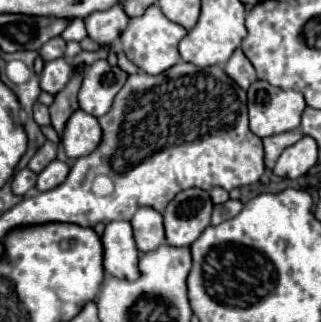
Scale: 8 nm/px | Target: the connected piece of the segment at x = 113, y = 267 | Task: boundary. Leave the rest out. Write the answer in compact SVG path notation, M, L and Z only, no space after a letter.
M110 221L102 233L104 269L118 279L138 279L138 249L128 221Z

